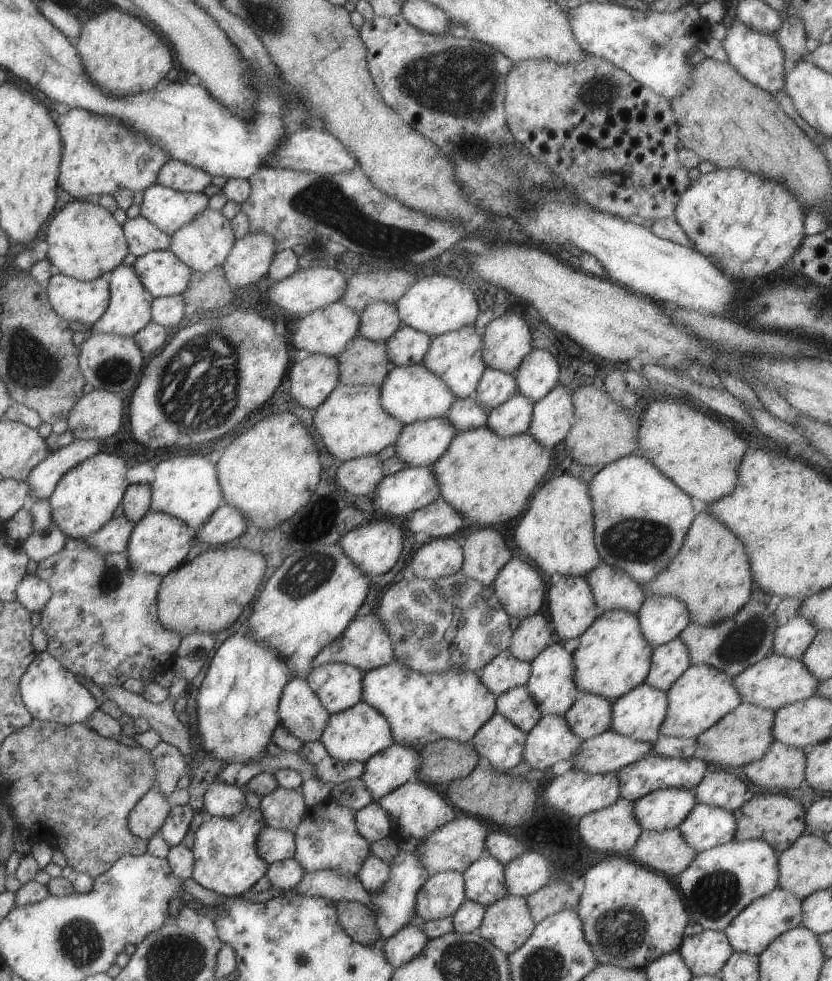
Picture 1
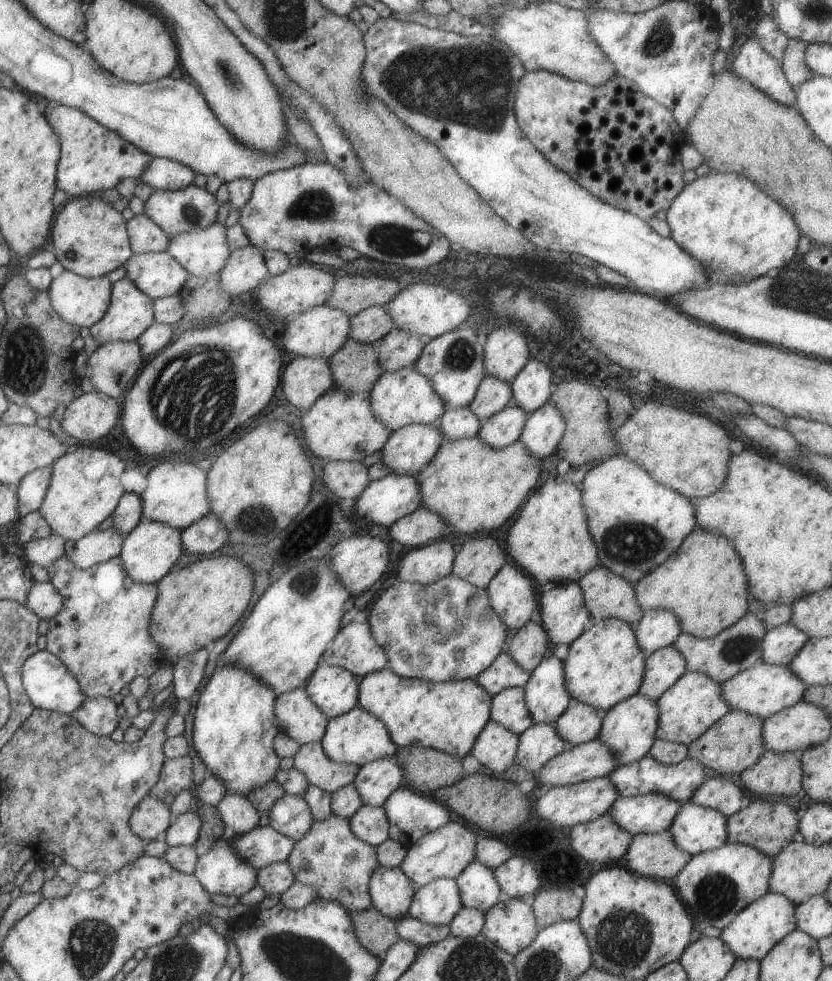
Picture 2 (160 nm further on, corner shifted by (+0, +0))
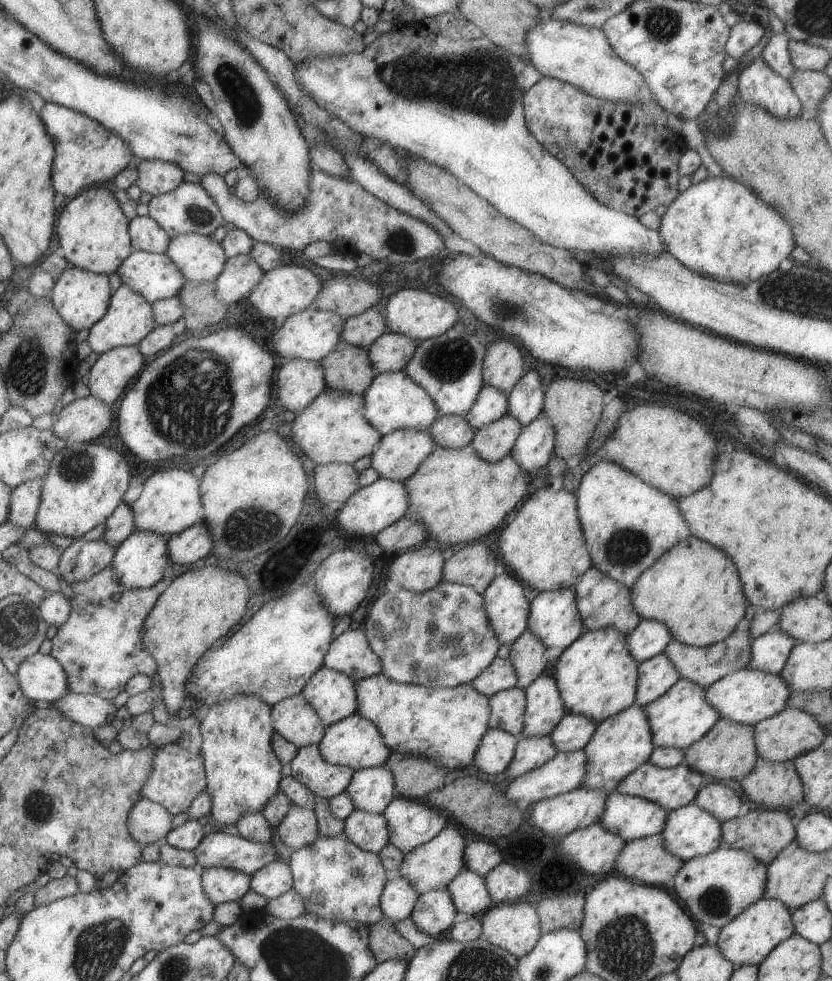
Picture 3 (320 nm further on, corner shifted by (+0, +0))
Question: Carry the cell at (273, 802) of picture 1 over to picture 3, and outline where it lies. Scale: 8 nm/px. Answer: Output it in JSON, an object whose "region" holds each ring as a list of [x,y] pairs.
{"region":[[[292,803],[276,828],[281,842],[291,850],[313,844],[313,840],[318,838],[318,825],[313,810]]]}

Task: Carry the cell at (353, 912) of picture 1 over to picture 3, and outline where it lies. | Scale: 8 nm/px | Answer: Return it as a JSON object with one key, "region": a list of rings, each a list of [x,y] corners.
{"region":[[[383,916],[374,924],[367,924],[367,930],[369,950],[377,963],[391,958],[399,958],[409,963],[413,958],[416,949],[397,933],[391,920]]]}

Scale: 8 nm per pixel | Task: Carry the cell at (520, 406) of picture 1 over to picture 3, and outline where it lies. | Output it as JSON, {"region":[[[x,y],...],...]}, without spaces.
{"region":[[[505,414],[477,429],[470,443],[471,448],[481,460],[498,462],[503,456],[510,454],[521,428],[522,425],[513,416]]]}

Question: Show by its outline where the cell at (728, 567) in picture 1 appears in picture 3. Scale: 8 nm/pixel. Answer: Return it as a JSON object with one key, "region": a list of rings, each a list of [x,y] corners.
{"region":[[[690,535],[669,548],[653,566],[649,566],[635,580],[631,592],[631,605],[637,617],[663,622],[672,639],[688,646],[703,647],[716,644],[743,624],[748,601],[745,599],[739,576],[735,572],[733,560],[729,560],[721,550],[713,548],[709,542]]]}

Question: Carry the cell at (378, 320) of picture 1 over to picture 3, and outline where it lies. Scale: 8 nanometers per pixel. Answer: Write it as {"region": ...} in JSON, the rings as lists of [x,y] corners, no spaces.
{"region":[[[371,307],[357,316],[344,319],[340,340],[350,346],[366,349],[385,332],[384,318]]]}

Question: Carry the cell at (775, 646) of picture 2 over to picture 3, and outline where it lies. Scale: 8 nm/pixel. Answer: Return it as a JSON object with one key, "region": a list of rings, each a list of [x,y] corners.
{"region":[[[780,629],[757,636],[751,641],[751,658],[746,668],[779,675],[797,643],[797,640],[787,636]]]}

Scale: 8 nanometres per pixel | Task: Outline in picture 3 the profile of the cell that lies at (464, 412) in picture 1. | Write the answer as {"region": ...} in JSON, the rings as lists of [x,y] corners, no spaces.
{"region":[[[439,415],[426,432],[436,447],[462,448],[471,443],[476,430],[462,415]]]}

